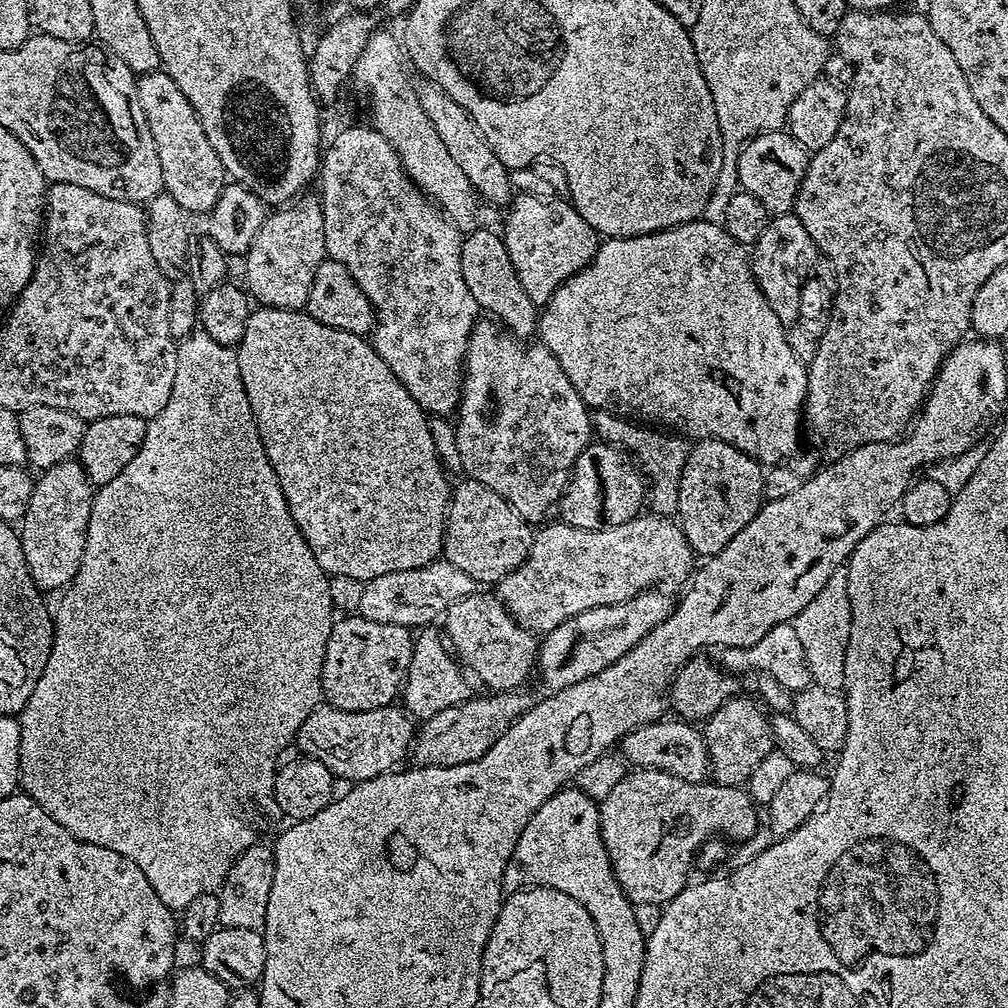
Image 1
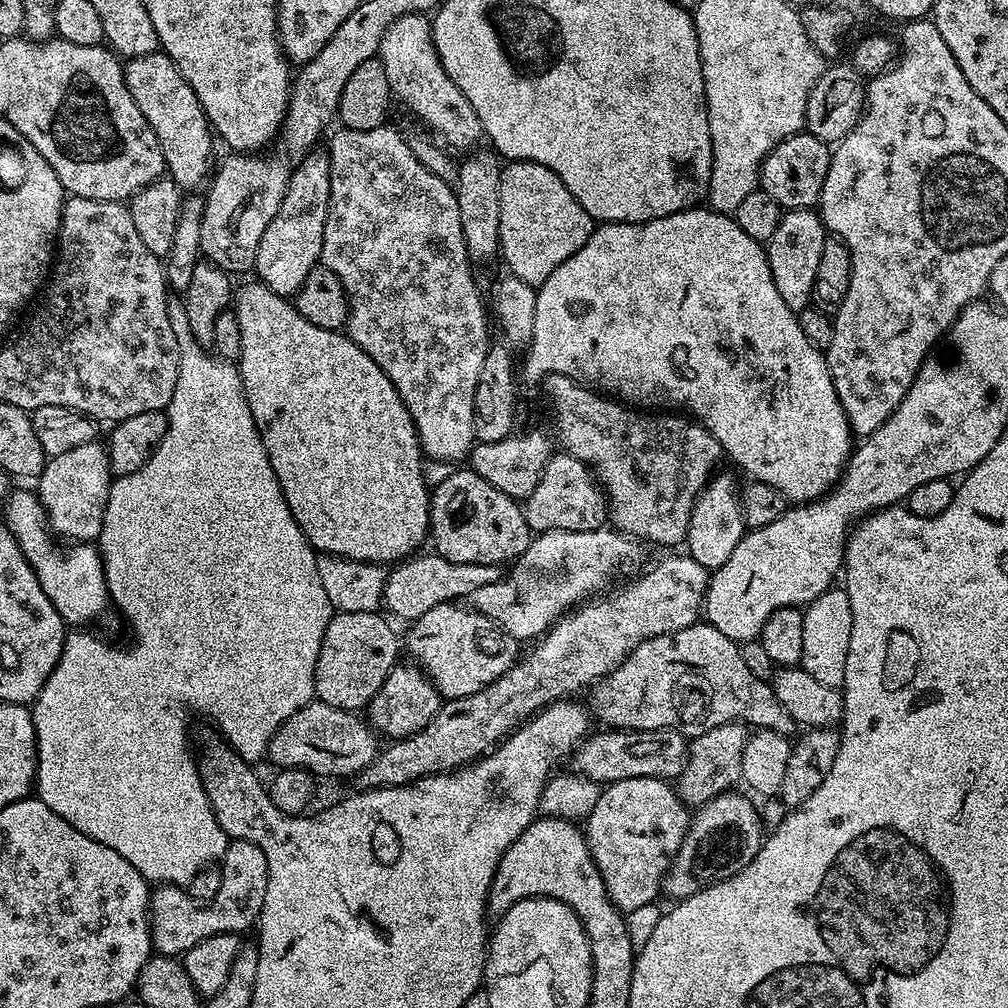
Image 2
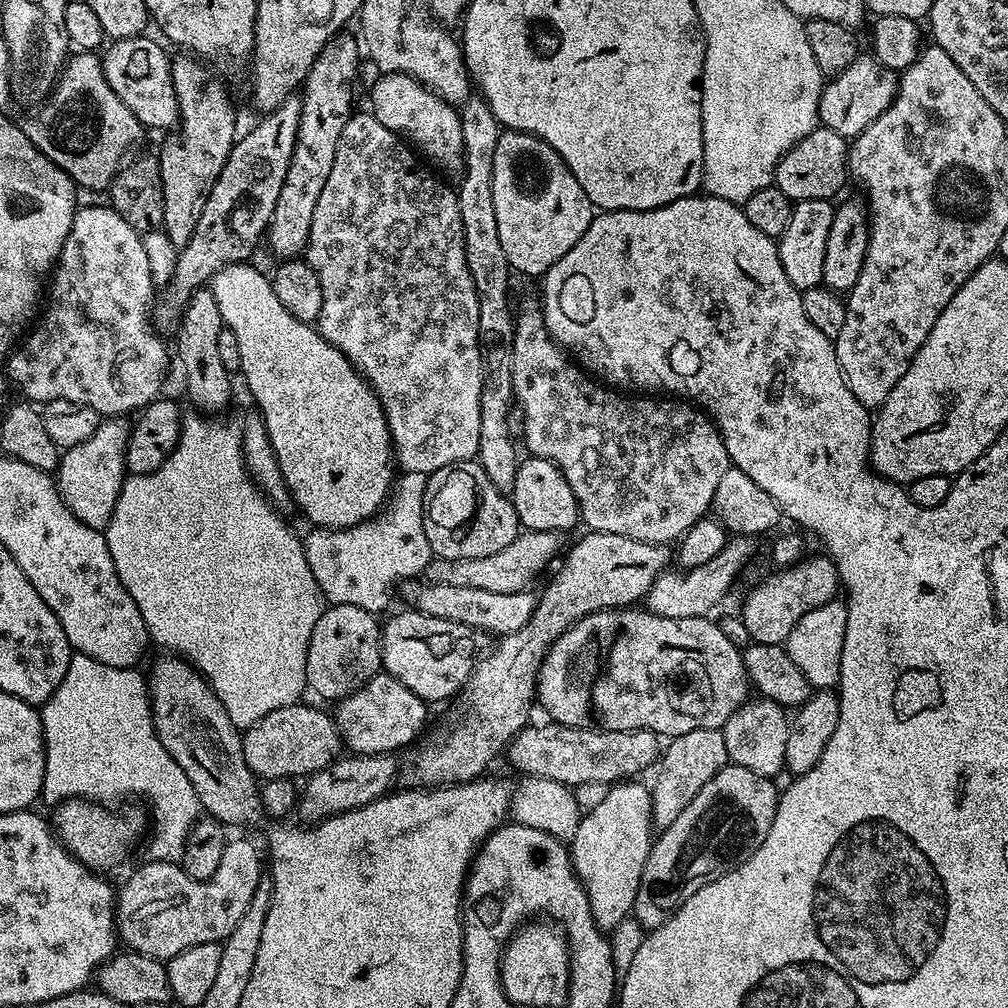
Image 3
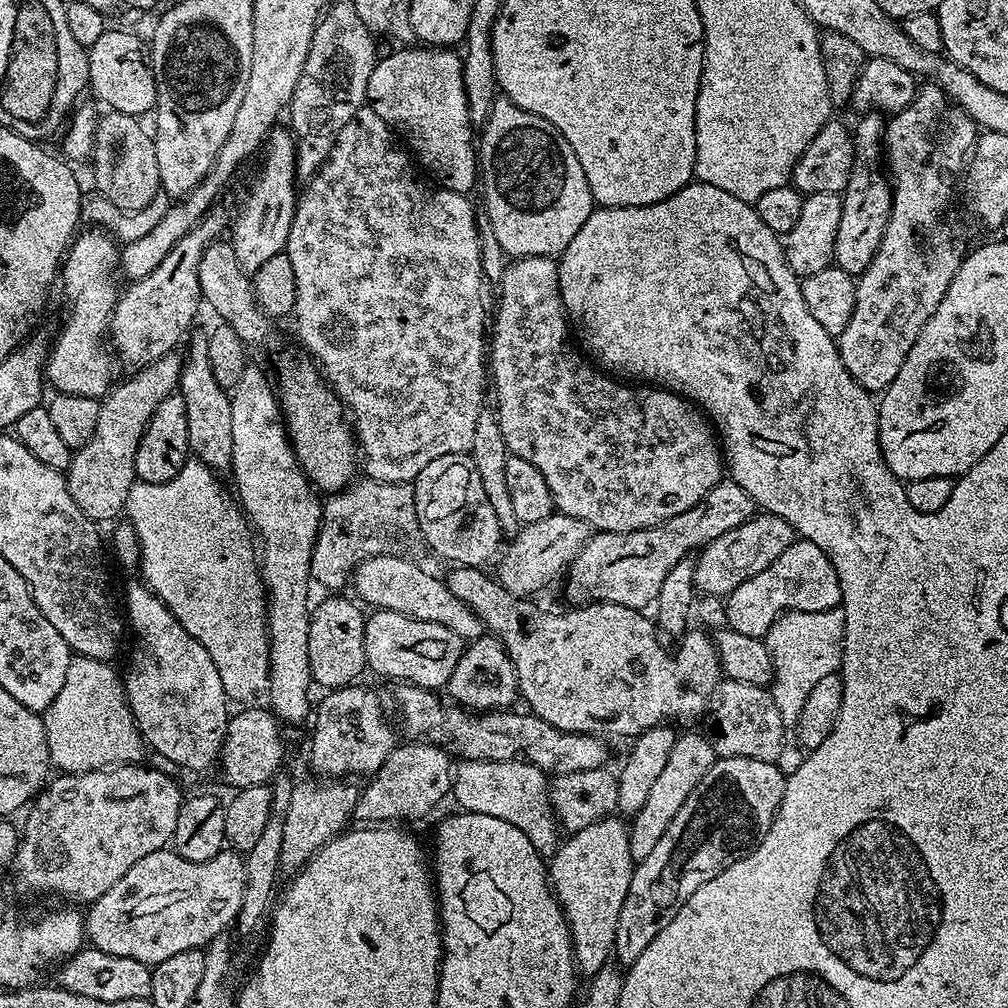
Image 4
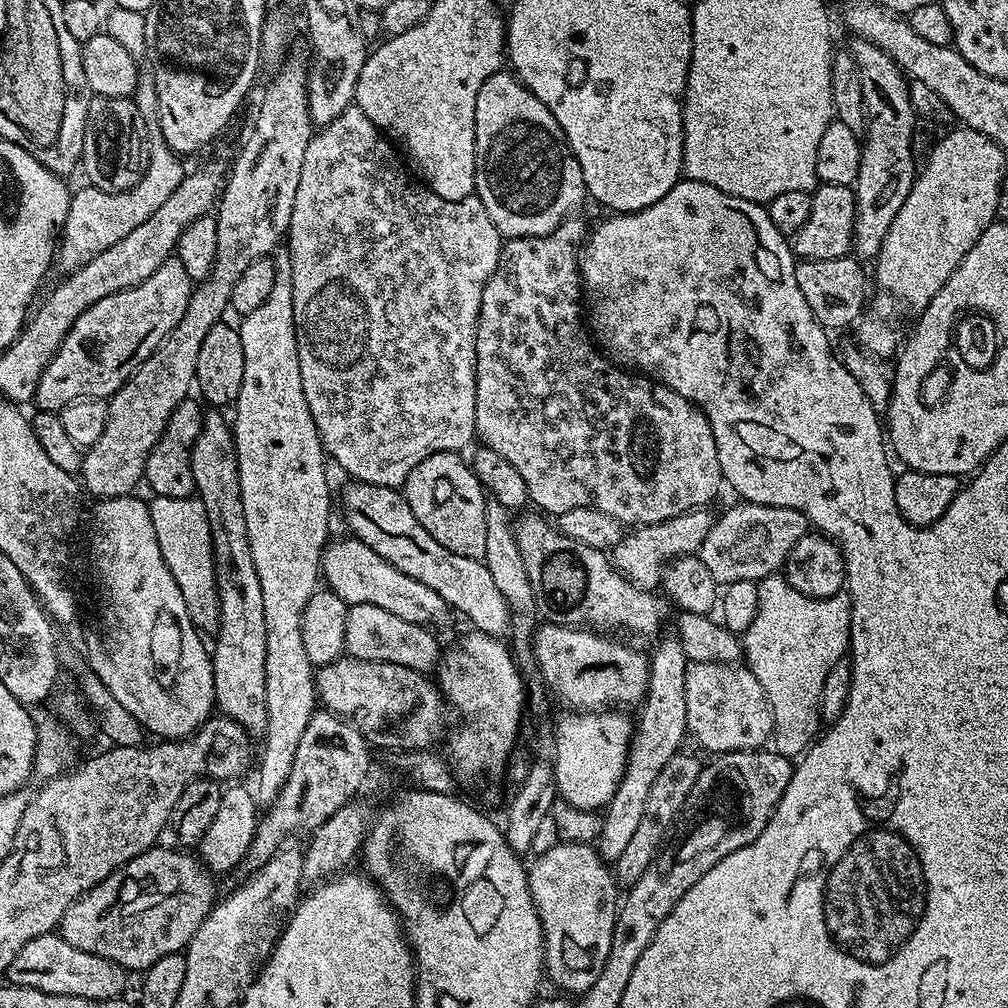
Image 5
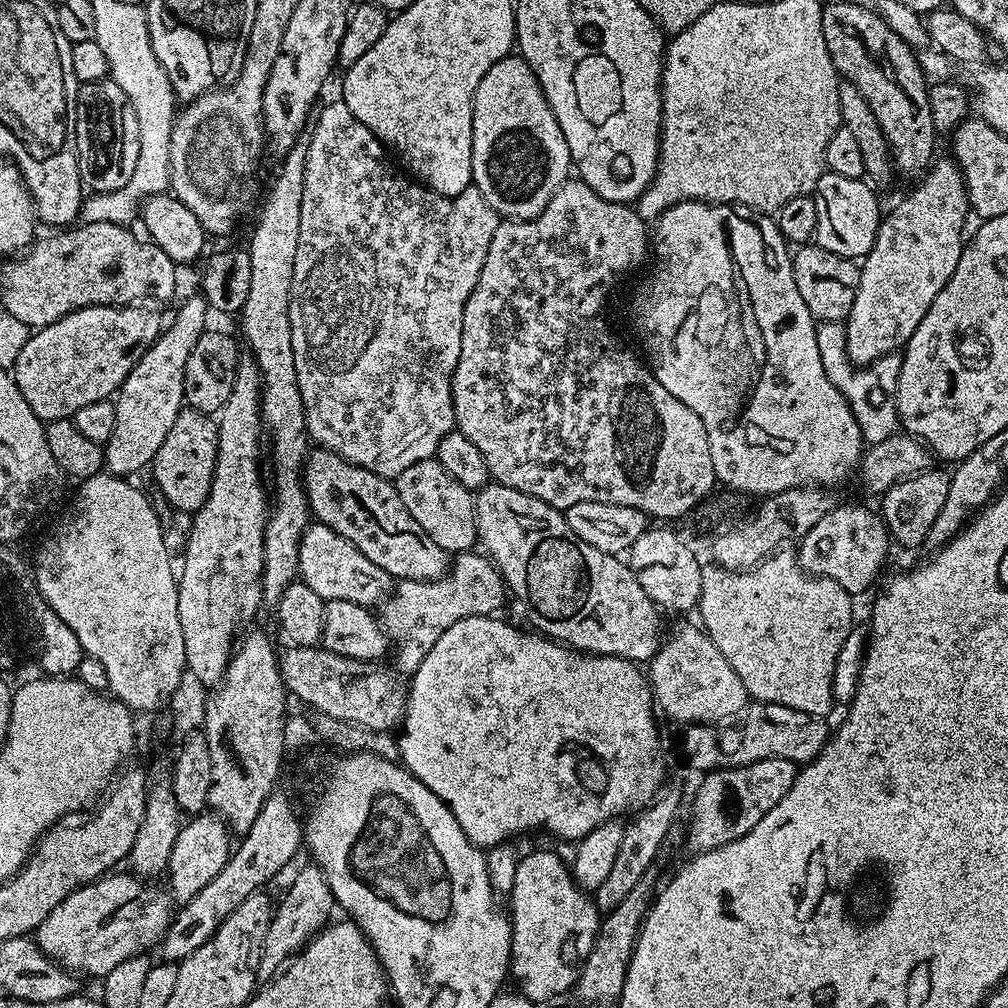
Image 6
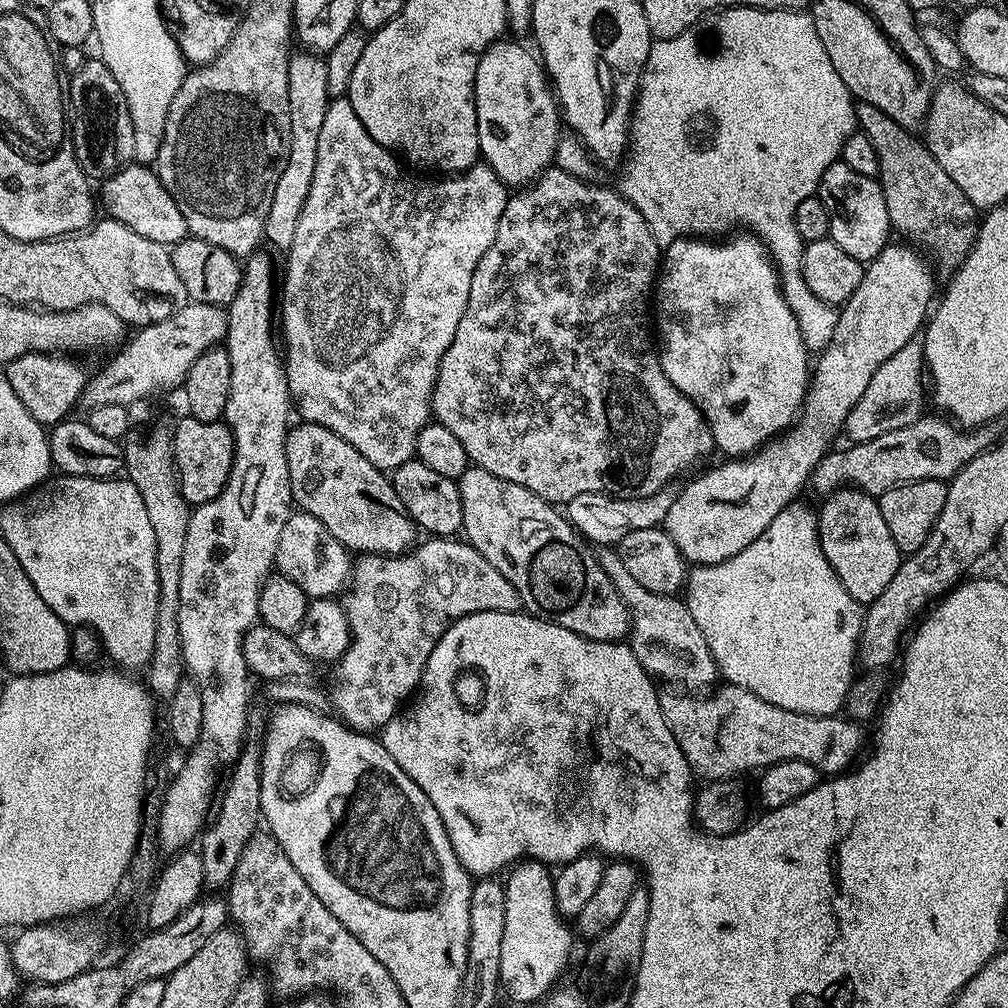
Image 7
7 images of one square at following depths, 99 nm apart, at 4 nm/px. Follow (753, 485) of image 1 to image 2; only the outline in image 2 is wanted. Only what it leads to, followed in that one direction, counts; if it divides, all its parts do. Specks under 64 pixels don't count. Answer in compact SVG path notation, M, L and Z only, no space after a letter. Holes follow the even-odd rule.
M717 471L705 484L694 502L694 510L690 514L690 526L686 537L687 555L694 558L694 562L705 566L719 566L734 554L734 546L744 537L746 521L742 492L736 488L736 480L728 472Z

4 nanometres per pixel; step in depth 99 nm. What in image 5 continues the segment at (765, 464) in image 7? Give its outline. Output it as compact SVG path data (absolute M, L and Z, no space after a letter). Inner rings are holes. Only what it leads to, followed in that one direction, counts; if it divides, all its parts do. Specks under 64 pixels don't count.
M949 127L949 132L929 152L928 161L919 169L913 188L907 194L898 214L894 215L880 253L874 259L877 286L884 292L893 292L902 303L908 304L913 314L924 311L934 294L942 290L946 278L950 278L950 274L954 274L962 258L966 258L974 242L978 242L978 238L982 238L982 234L997 219L1000 188L1006 183L1005 149L1000 148L989 136L978 130L955 127Z

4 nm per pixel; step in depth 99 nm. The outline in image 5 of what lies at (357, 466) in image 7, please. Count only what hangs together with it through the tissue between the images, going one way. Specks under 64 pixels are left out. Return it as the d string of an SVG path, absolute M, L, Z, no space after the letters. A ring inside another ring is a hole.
M348 482L339 493L338 504L344 507L344 520L355 539L366 542L374 554L382 554L382 558L386 558L390 566L398 566L402 574L410 574L410 578L418 578L422 586L430 586L449 609L457 608L475 631L497 638L509 631L507 599L495 586L484 561L454 554L454 550L446 550L442 542L434 542L434 538L426 534L422 522L414 518L414 510L410 510L403 491Z

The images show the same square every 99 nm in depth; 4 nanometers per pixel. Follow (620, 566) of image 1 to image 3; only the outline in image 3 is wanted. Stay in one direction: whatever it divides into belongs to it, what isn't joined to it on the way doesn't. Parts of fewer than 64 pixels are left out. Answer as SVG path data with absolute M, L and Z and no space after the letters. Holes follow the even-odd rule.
M415 579L403 581L405 605L415 611L433 616L446 618L446 622L458 622L462 626L480 632L496 632L497 637L522 630L526 622L532 620L538 599L532 590L515 592L514 594L493 594L491 590L474 590L471 586L446 586L445 584L418 583Z

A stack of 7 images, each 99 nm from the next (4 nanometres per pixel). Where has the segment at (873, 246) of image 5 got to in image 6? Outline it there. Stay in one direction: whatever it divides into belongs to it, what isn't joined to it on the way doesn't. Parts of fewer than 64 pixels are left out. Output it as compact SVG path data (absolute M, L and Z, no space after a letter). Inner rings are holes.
M855 2L825 3L823 10L822 38L826 38L826 50L830 50L837 73L858 86L870 110L874 110L895 167L904 172L925 171L934 158L938 133L930 114L930 81L922 70L919 55L878 14Z

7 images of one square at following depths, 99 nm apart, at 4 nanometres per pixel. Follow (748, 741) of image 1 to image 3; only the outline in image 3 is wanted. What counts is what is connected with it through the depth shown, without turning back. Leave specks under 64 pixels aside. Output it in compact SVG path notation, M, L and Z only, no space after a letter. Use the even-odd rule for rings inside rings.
M719 728L690 730L690 734L671 737L655 769L656 781L650 784L653 825L660 830L670 827L674 818L694 802L694 794L698 794L698 790L702 790L702 786L706 786L706 782L710 782L717 770L727 763L724 733Z

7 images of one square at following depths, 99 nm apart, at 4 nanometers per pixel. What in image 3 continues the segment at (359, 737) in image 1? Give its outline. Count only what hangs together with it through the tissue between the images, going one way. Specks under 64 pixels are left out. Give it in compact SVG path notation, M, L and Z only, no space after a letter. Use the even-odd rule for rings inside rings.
M297 702L290 706L282 706L278 710L270 710L266 718L262 718L243 733L246 766L250 766L250 770L261 781L286 780L297 778L296 776L307 778L341 755L342 734L336 729L335 719L329 713L327 716L322 709L311 708L310 705L304 703Z

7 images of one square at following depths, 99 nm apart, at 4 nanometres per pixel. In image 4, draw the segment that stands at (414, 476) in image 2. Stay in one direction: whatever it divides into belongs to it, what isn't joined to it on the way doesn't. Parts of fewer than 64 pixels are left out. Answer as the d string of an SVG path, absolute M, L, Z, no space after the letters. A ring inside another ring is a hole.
M227 239L212 241L202 254L202 262L198 266L198 286L203 303L208 304L220 315L219 319L228 324L242 338L245 346L260 344L271 334L270 317L261 312L256 304L252 281L249 273L238 266L238 258L234 258L234 250ZM299 355L284 356L280 360L280 377L274 380L276 394L280 397L280 410L284 413L292 449L313 488L324 494L337 493L347 488L357 475L358 445L346 419L344 405L332 393L315 363L307 355Z

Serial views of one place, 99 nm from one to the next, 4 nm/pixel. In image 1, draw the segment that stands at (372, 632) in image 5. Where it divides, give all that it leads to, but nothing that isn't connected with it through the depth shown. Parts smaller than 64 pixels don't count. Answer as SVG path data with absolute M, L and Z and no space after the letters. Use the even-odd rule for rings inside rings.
M477 590L454 602L443 617L443 624L453 653L473 677L476 675L488 687L485 689L511 692L527 685L524 683L528 675L531 672L533 675L538 664L538 640L509 614L499 596L488 590Z

